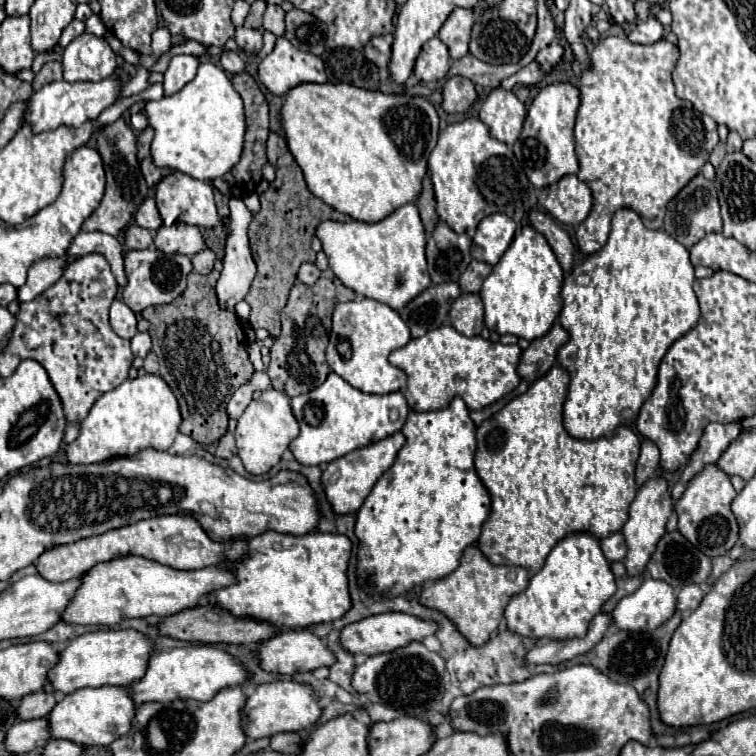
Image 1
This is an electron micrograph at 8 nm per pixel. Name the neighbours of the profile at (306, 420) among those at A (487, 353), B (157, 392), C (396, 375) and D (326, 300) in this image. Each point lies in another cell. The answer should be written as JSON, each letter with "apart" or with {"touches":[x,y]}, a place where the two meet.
{"A":{"touches":[406,400]},"B":"apart","C":{"touches":[361,389]},"D":{"touches":[314,388]}}

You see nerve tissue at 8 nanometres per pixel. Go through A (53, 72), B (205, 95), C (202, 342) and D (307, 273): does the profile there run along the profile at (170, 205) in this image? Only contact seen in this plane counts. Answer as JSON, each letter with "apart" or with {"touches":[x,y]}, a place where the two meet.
{"A":"apart","B":{"touches":[190,176]},"C":"apart","D":"apart"}

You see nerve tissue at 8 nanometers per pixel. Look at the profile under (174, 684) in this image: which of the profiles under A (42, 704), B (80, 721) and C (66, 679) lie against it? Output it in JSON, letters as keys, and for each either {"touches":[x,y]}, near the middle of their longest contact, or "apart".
{"A":"apart","B":{"touches":[130,696]},"C":{"touches":[145,669]}}

